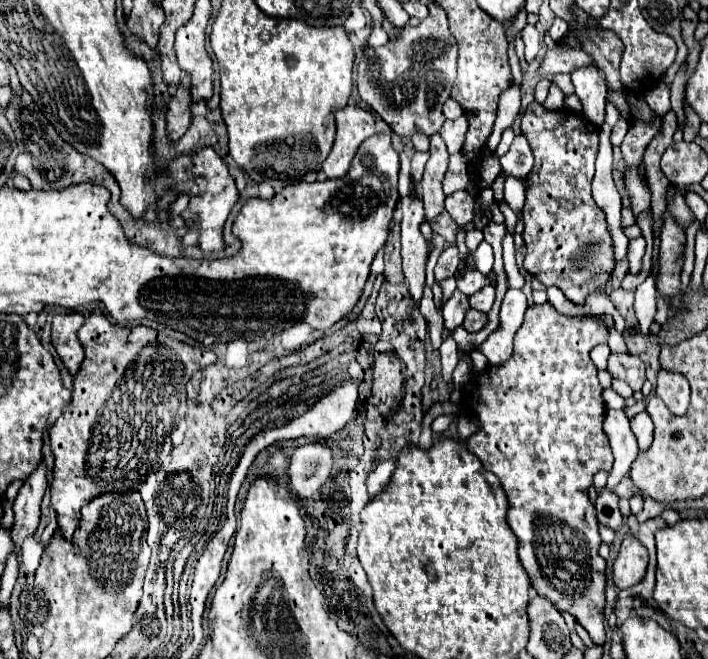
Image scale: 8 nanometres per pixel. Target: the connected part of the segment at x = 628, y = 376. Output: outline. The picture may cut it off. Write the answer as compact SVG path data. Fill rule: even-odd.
M611 354L607 370L617 376L619 380L627 382L633 390L641 390L645 380L645 364L639 356L633 354Z

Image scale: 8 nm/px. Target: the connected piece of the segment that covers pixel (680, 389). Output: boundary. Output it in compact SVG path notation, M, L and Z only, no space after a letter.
M661 370L657 376L657 396L675 416L683 416L689 406L689 386L685 376Z

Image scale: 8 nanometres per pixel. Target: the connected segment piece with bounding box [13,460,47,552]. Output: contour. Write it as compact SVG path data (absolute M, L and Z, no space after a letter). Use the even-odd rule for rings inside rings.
M45 460L37 464L37 470L33 470L27 480L23 482L15 502L13 502L13 512L15 512L15 528L13 528L13 542L15 542L15 552L19 552L21 542L27 534L33 534L39 524L39 504L47 488L47 466Z

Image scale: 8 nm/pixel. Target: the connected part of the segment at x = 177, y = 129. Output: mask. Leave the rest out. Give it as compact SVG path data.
M179 86L167 108L167 134L171 140L179 140L191 124L191 92Z

